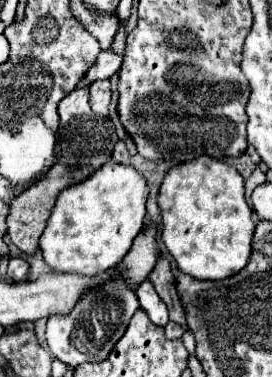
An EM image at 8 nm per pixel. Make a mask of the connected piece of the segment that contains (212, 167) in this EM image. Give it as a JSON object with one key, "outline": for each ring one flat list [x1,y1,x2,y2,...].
{"outline":[[200,156,172,168,160,186,158,204,162,210,162,242,180,272,196,280,222,280,248,264,254,222,252,208,244,198,244,178,234,166]]}

